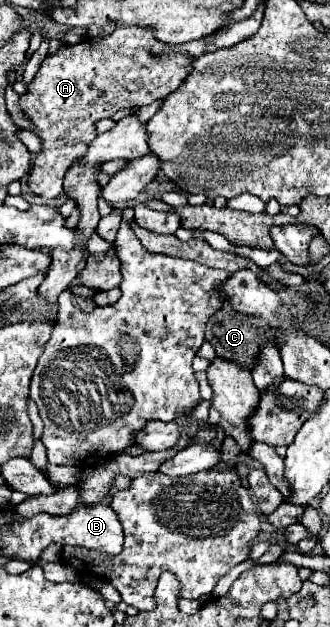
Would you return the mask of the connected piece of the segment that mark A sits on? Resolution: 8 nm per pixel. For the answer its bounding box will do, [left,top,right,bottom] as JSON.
[19,26,195,198]

